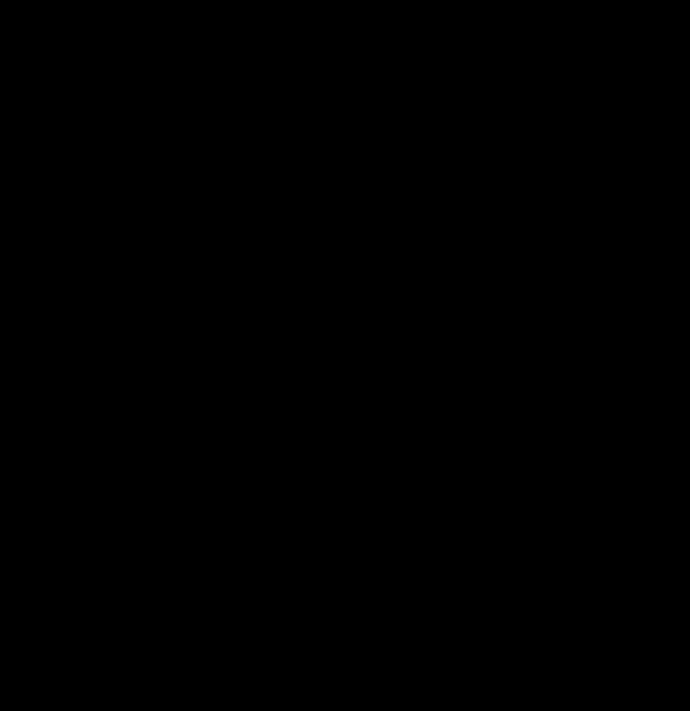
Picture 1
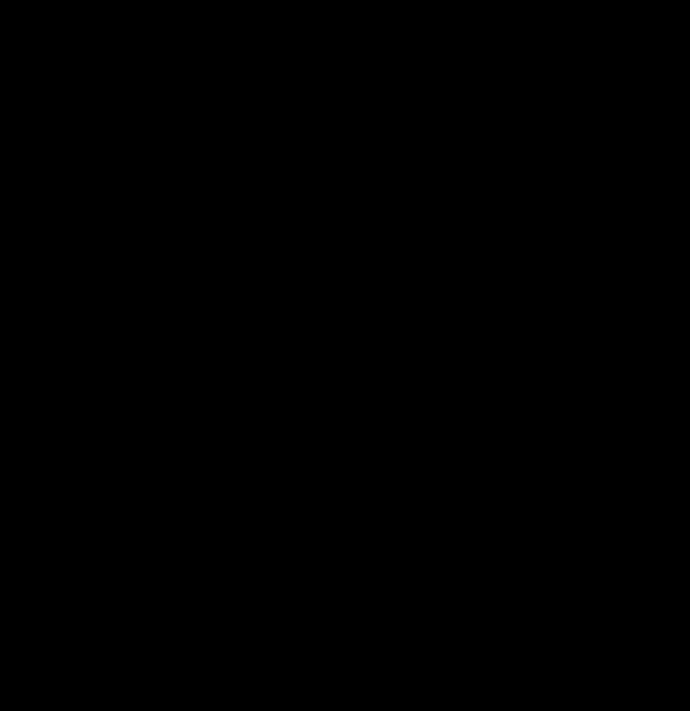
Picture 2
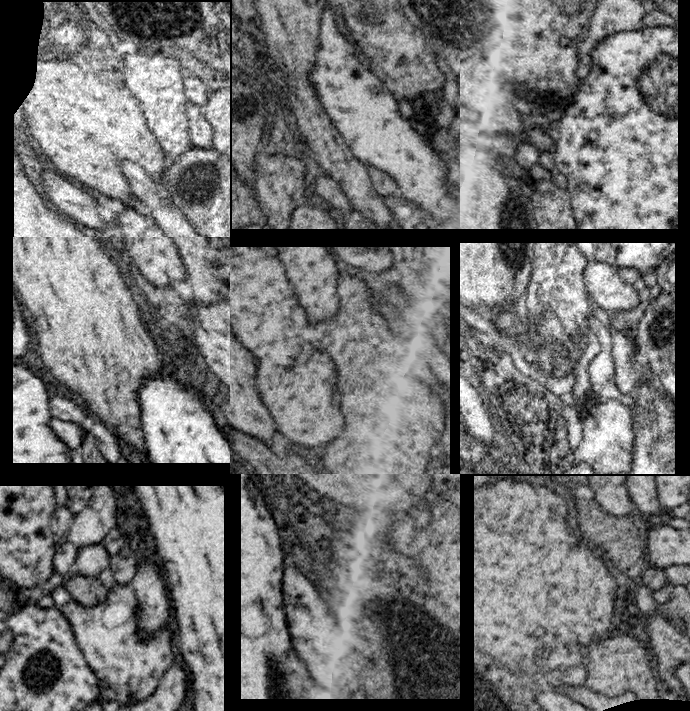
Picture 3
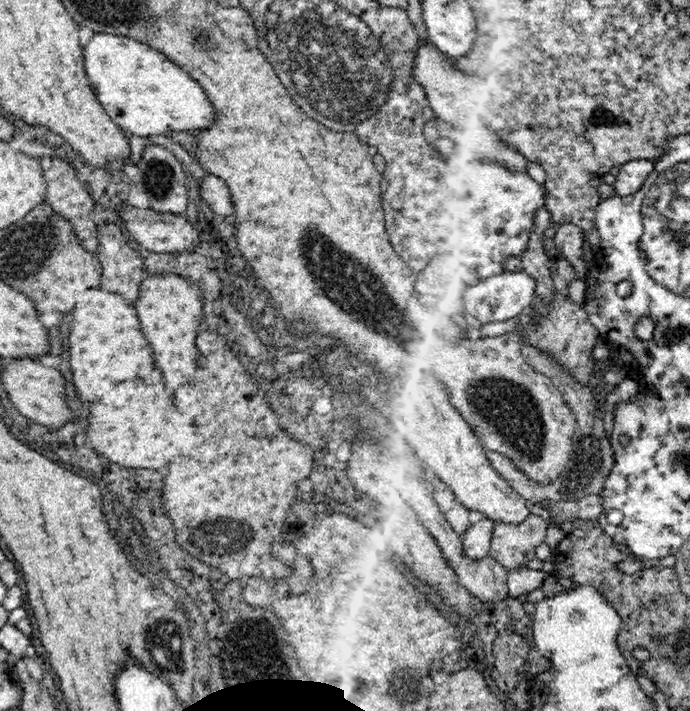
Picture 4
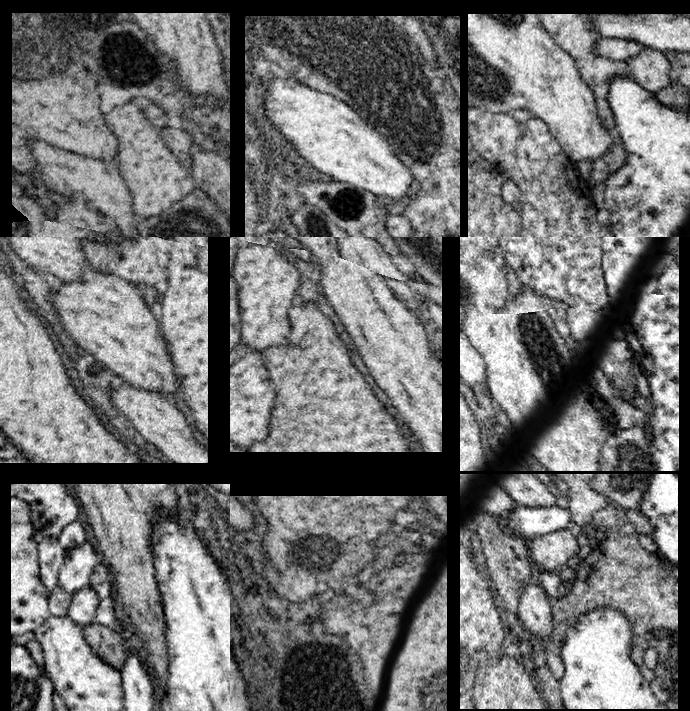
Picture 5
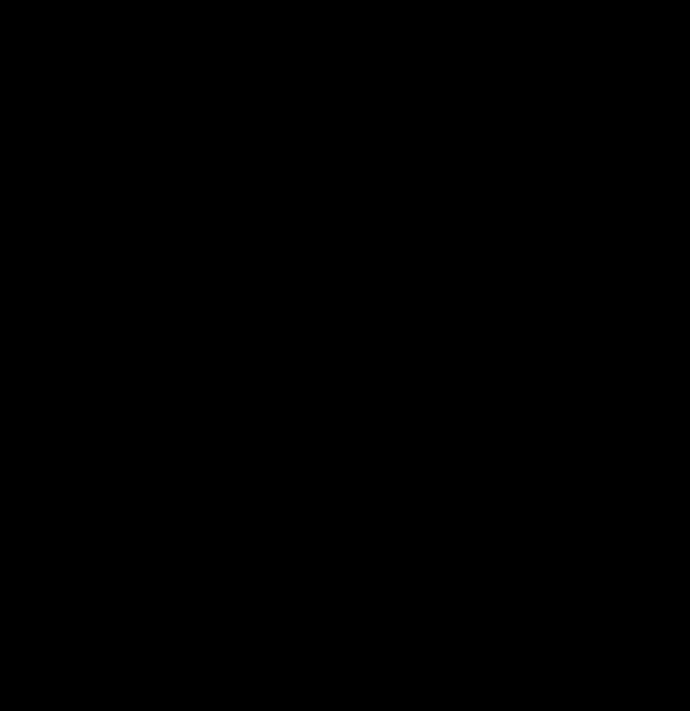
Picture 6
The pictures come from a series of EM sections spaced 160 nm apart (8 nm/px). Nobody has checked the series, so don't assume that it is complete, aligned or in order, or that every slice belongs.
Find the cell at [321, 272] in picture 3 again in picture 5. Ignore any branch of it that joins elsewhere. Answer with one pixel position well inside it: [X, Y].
[266, 281]

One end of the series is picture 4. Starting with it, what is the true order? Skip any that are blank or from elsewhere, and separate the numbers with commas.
4, 5, 3

